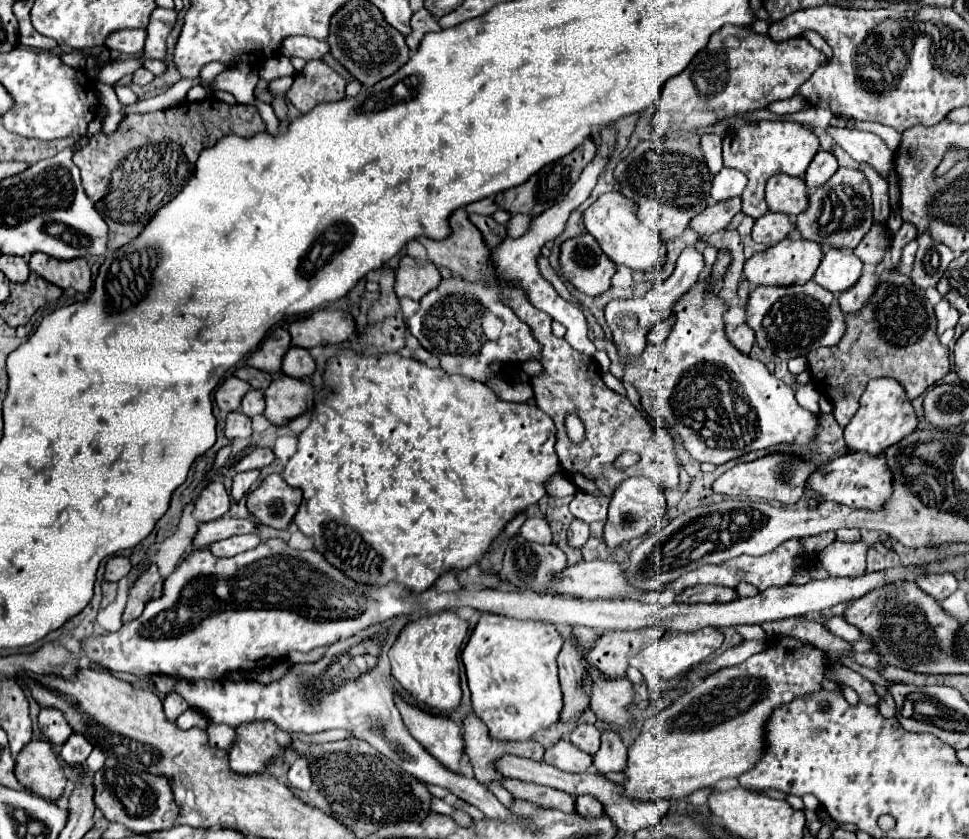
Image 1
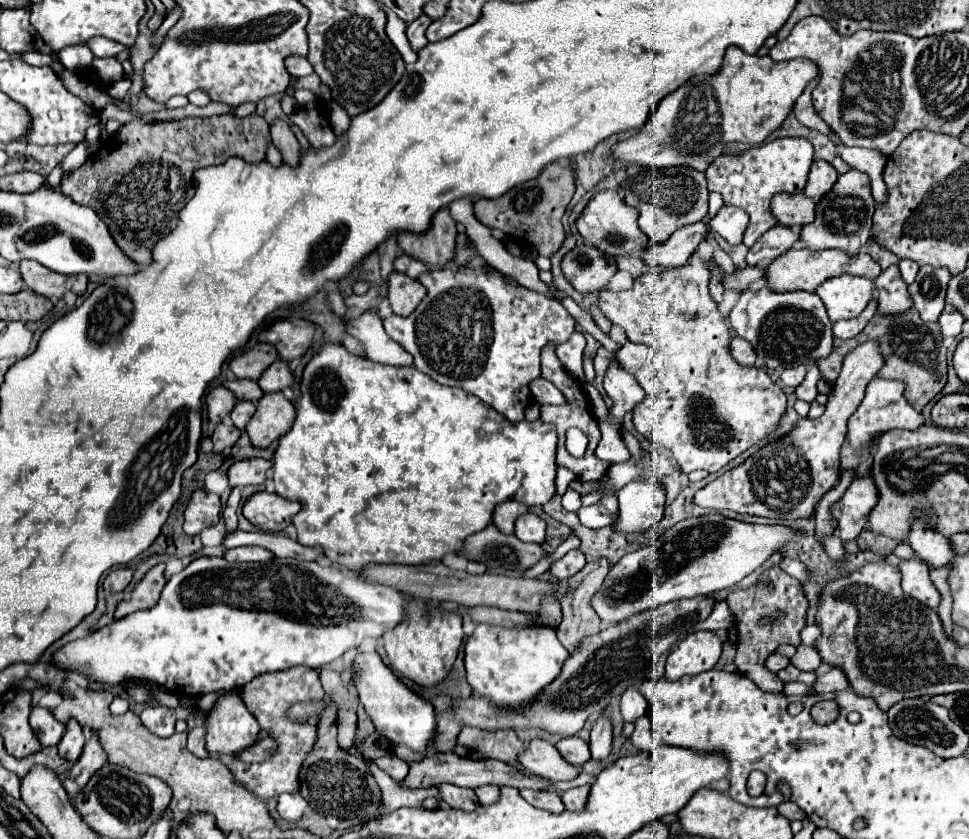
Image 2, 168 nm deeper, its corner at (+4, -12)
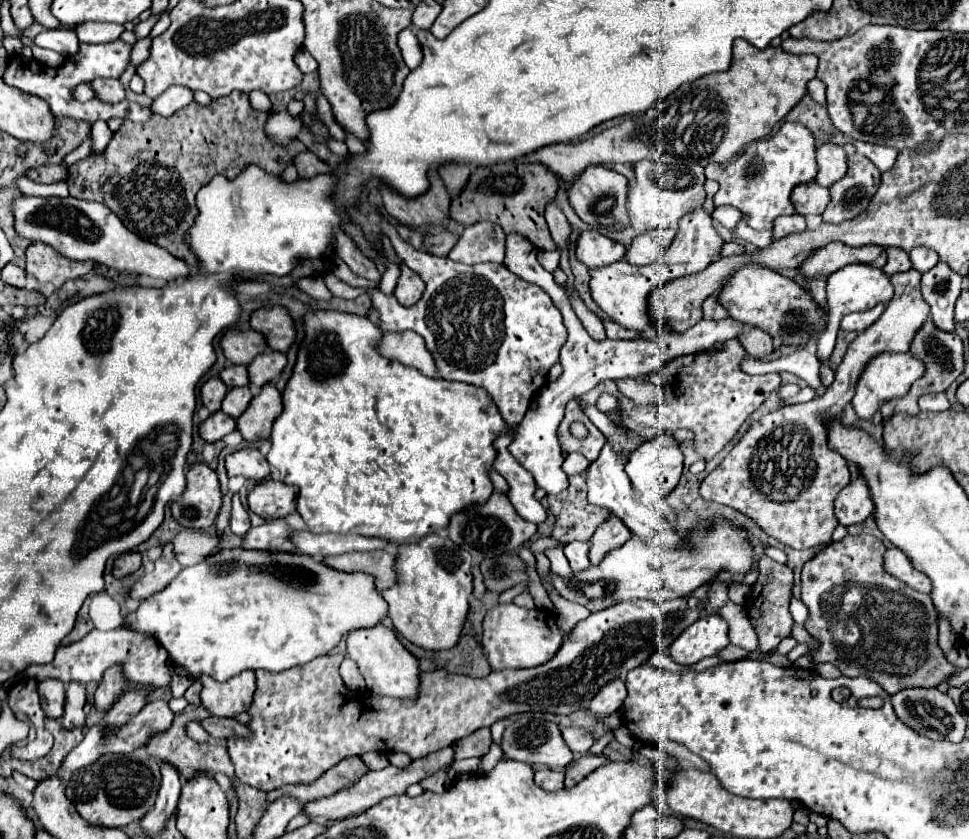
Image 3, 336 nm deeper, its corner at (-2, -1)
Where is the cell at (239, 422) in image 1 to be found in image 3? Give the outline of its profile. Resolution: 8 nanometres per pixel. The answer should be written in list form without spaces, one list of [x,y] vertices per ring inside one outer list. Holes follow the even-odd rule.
[[[217,411],[213,413],[207,421],[203,421],[199,425],[199,435],[209,441],[209,443],[215,443],[219,439],[223,439],[225,435],[233,433],[237,429],[237,421],[229,415],[225,415],[223,411]]]

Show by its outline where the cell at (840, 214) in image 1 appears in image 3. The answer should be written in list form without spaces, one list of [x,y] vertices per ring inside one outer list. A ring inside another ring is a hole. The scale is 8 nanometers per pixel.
[[[863,155],[847,159],[847,173],[829,187],[831,203],[821,215],[825,223],[843,223],[863,213],[881,183],[879,169]]]

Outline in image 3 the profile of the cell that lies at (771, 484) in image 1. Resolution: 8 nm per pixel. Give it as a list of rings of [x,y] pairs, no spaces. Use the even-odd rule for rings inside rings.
[[[909,269],[889,279],[895,287],[893,299],[887,303],[883,315],[849,345],[831,387],[827,387],[821,397],[807,403],[785,405],[763,415],[703,479],[699,491],[705,501],[723,503],[749,515],[767,535],[793,549],[809,549],[831,541],[839,525],[833,503],[839,491],[849,483],[849,469],[847,461],[829,447],[829,425],[825,423],[829,417],[837,419],[843,415],[843,407],[851,403],[867,363],[881,353],[905,353],[913,333],[929,317],[929,305],[923,301],[919,289],[921,273]]]

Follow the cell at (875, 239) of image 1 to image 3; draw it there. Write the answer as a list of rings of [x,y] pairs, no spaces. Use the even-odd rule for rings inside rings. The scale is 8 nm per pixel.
[[[837,241],[821,249],[815,249],[815,253],[811,253],[811,257],[801,263],[799,271],[803,273],[805,279],[825,279],[849,263],[867,263],[881,269],[885,261],[887,257],[883,247],[877,247],[877,245],[851,247]]]

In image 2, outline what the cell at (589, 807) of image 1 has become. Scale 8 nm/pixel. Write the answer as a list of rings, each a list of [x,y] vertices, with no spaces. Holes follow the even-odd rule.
[[[579,786],[579,788],[571,788],[571,790],[565,790],[561,794],[561,800],[565,804],[567,810],[583,810],[585,802],[587,802],[587,794],[589,794],[589,786]]]

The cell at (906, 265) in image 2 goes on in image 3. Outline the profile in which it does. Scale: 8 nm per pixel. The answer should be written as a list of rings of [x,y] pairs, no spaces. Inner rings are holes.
[[[915,247],[909,253],[909,257],[911,257],[911,263],[913,263],[913,269],[917,269],[919,273],[925,273],[939,263],[937,253],[933,249],[925,249],[925,247]]]

